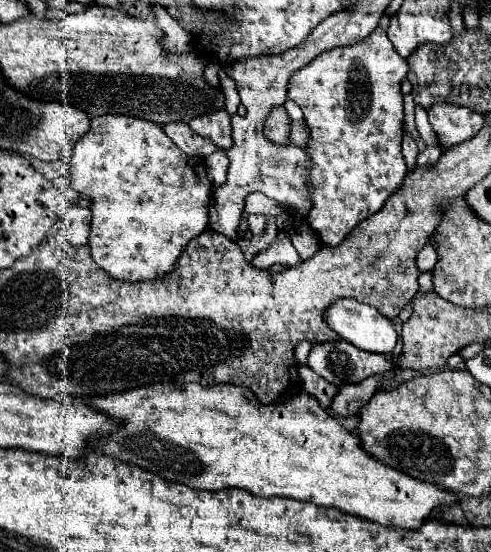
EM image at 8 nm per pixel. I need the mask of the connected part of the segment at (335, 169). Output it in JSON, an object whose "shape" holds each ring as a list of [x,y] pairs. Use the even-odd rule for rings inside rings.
{"shape":[[[377,27],[363,41],[347,47],[333,47],[315,57],[309,65],[295,71],[287,85],[287,99],[303,109],[309,127],[305,151],[311,159],[309,167],[309,201],[311,209],[303,221],[313,229],[325,247],[339,245],[363,219],[377,213],[385,201],[401,187],[407,165],[401,157],[403,141],[403,93],[401,81],[407,77],[407,61],[395,53],[387,33]]]}

